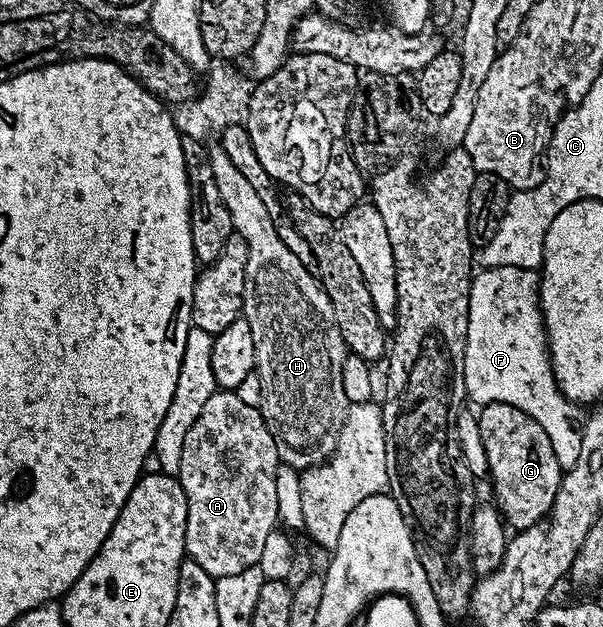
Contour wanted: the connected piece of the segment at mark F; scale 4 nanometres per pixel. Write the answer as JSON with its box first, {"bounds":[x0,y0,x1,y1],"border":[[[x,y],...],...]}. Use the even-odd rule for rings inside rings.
{"bounds":[465,265,581,471],"border":[[[512,265],[480,268],[471,279],[469,295],[469,331],[465,343],[465,387],[467,397],[482,407],[493,403],[509,403],[521,411],[525,411],[541,427],[545,427],[545,435],[553,443],[553,451],[557,455],[557,463],[564,471],[575,466],[581,455],[580,406],[566,397],[559,388],[555,374],[551,368],[551,354],[547,348],[547,330],[543,326],[543,311],[539,303],[540,274],[533,269],[522,269]]]}

